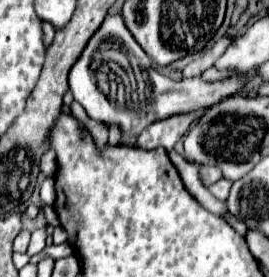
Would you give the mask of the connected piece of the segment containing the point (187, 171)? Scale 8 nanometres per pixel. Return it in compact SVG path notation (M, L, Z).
M175 150L170 151L168 155L175 168L177 168L188 192L195 197L207 211L211 211L211 213L215 213L215 215L221 215L221 213L227 211L225 203L219 203L219 199L215 199L209 190L201 184L198 177L199 165L185 161L183 156Z

